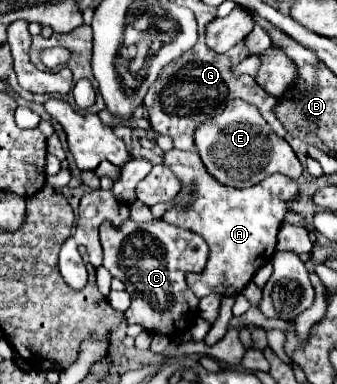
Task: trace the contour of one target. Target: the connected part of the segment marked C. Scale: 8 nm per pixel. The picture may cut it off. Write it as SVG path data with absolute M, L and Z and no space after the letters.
M163 220L159 222L125 222L121 230L113 230L111 222L101 224L101 246L105 268L111 276L125 284L131 294L131 306L125 310L127 324L141 324L151 334L175 338L187 330L199 310L199 298L187 288L185 274L201 272L209 258L209 244L201 234L185 230Z

